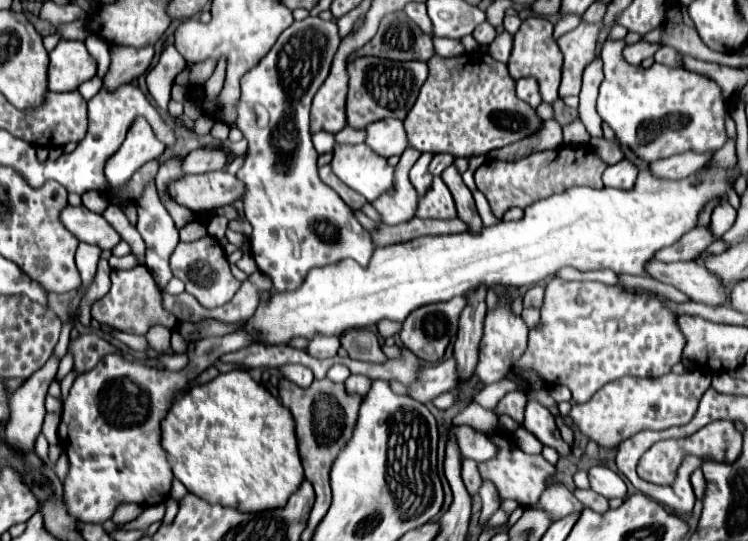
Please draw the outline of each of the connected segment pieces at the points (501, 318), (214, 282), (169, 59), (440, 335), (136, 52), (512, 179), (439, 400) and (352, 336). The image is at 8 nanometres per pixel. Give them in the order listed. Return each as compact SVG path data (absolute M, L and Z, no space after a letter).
M506 301L498 303L494 313L488 313L488 321L484 321L484 341L480 343L480 365L476 367L476 375L486 383L494 383L506 377L512 365L524 355L528 347L528 327L522 317L514 317L510 313L510 305Z
M210 235L194 241L194 243L178 243L174 253L170 255L170 269L172 269L174 277L184 281L186 293L196 297L198 303L206 309L216 309L216 307L226 305L228 301L232 301L232 297L238 293L238 289L242 285L232 275L222 245Z
M170 43L164 47L158 65L146 75L149 94L160 109L167 111L168 103L171 100L172 83L184 67L186 67L184 57Z
M454 297L452 301L432 303L432 305L424 305L424 307L412 311L400 329L400 339L402 339L404 347L410 349L412 353L416 353L416 357L420 357L422 361L430 361L430 363L440 361L450 339L456 337L456 333L458 333L458 319L460 319L466 303L468 301L464 297Z
M154 45L146 47L114 47L112 69L108 71L108 85L122 85L124 81L138 79L146 73L154 57Z
M560 145L558 149L532 153L518 161L498 161L488 159L480 169L476 169L476 187L486 195L496 219L502 219L504 211L510 207L528 207L532 201L546 199L554 193L562 193L574 185L588 185L602 189L602 173L608 167L590 145Z
M449 391L448 393L444 393L434 399L433 404L439 410L446 410L450 408L456 401L456 395L454 391Z
M352 329L346 337L340 337L342 347L348 351L348 357L362 359L370 363L386 363L386 355L378 343L378 337L370 329Z

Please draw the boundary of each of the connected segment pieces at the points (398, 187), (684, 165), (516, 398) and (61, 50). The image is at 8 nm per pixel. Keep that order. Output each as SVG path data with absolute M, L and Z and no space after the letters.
M407 147L396 165L394 191L382 197L384 203L372 203L374 209L380 213L380 221L384 225L398 225L398 223L410 221L416 215L418 197L416 197L416 191L412 189L412 183L408 181L408 171L412 169L418 157L420 153L416 153L416 149Z
M682 153L676 157L660 159L650 165L650 171L658 179L670 179L670 181L680 181L702 169L710 159L700 157L700 153Z
M510 391L500 399L500 403L498 403L498 407L494 411L496 413L506 413L512 419L516 419L518 423L522 423L526 401L528 401L528 393L526 391Z
M60 41L50 53L48 89L50 91L76 91L80 83L96 75L96 61L80 41Z

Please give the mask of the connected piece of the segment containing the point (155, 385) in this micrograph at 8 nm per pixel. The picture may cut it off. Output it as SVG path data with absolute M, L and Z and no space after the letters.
M240 327L222 337L206 337L190 343L190 365L178 373L128 361L120 353L108 353L94 369L76 377L64 401L58 429L60 443L70 459L70 469L64 479L68 513L82 523L102 525L112 519L120 505L136 503L150 507L164 503L170 495L172 471L160 445L160 421L168 413L170 399L190 379L214 365L220 355L254 343L260 343L260 335Z

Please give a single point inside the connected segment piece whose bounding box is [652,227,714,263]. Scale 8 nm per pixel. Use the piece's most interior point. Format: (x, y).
(694, 242)

